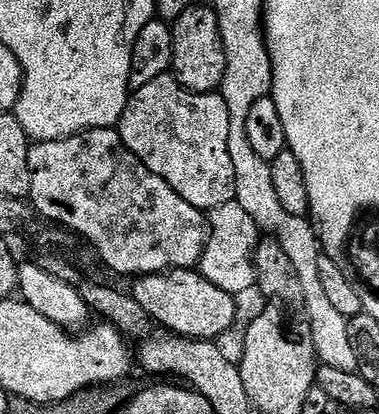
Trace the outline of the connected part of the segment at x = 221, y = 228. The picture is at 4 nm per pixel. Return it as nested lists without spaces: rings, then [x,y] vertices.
[[[234,200],[222,204],[222,208],[211,211],[210,229],[206,234],[204,254],[200,258],[198,269],[206,280],[210,280],[210,284],[233,296],[244,296],[247,289],[258,282],[256,265],[252,263],[257,245],[258,231],[254,220],[246,216],[246,208],[242,208]]]

